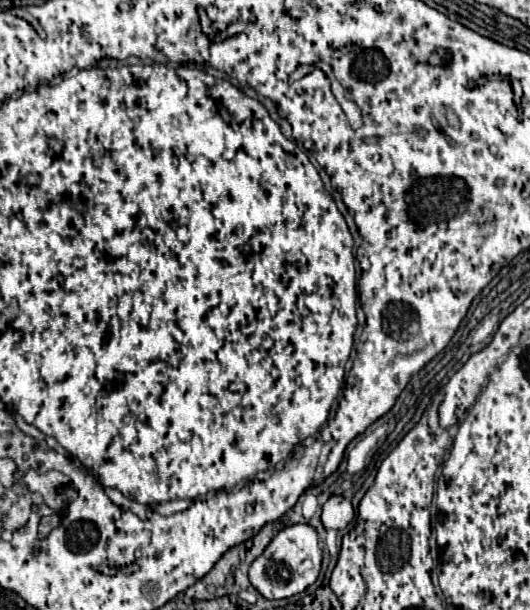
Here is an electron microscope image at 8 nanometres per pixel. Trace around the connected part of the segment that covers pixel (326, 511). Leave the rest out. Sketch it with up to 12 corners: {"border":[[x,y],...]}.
{"border":[[332,495],[322,507],[324,529],[344,529],[352,503]]}

